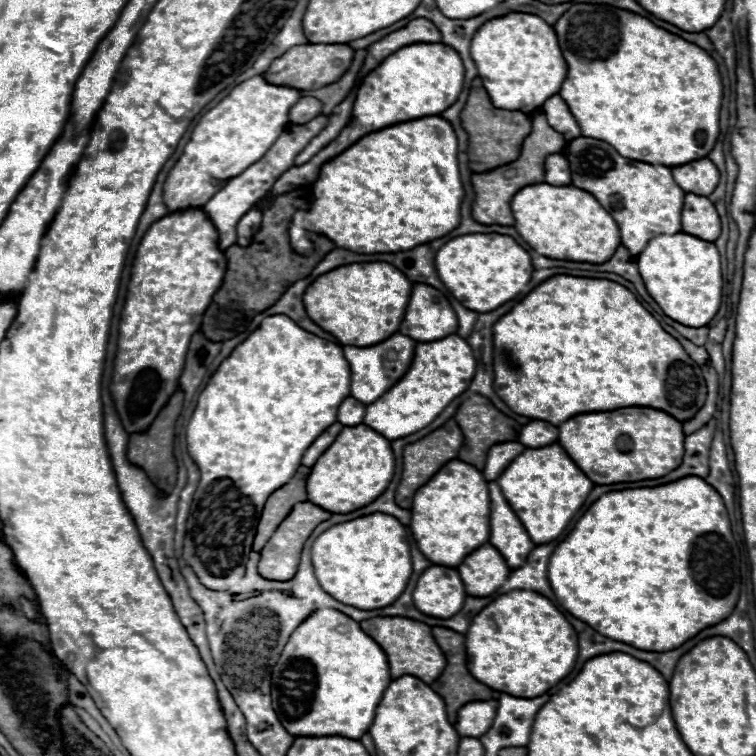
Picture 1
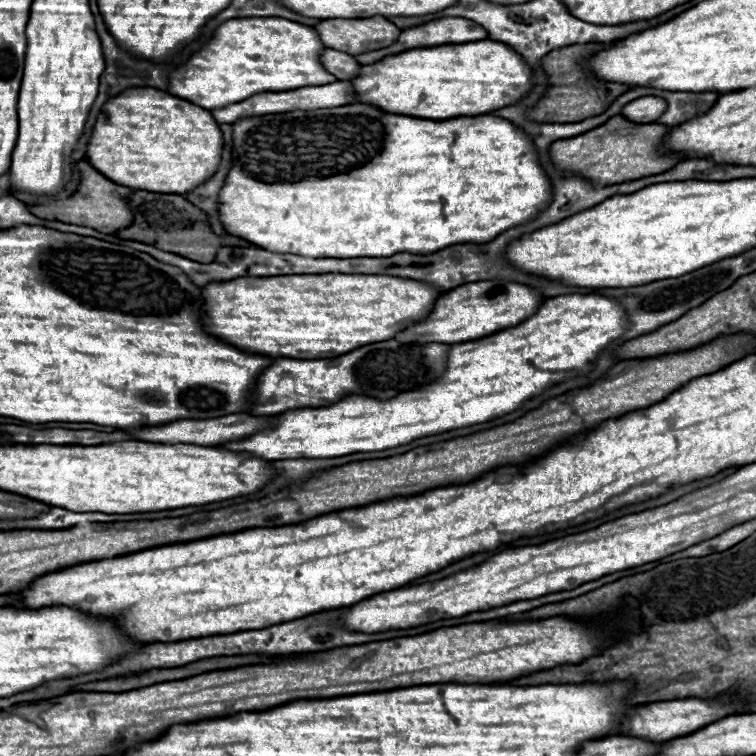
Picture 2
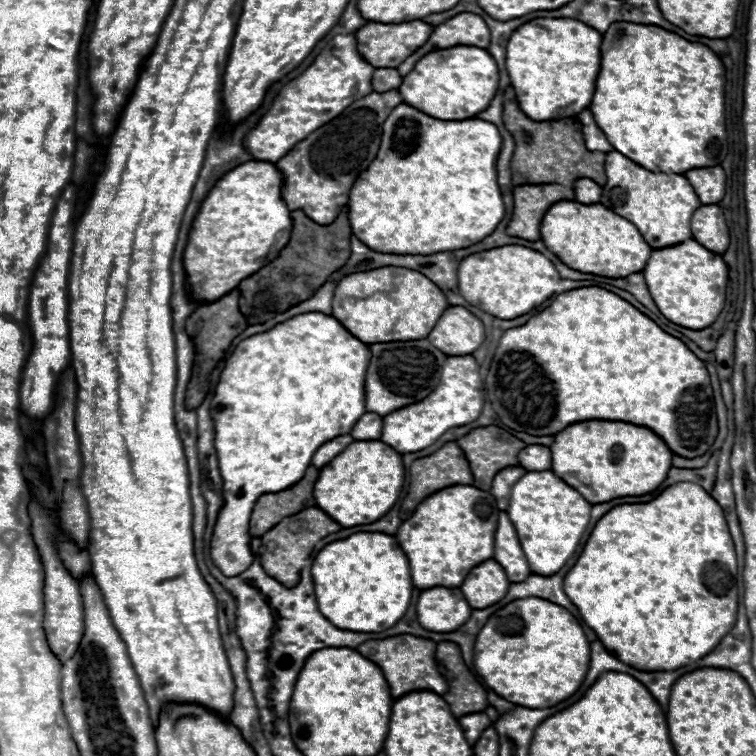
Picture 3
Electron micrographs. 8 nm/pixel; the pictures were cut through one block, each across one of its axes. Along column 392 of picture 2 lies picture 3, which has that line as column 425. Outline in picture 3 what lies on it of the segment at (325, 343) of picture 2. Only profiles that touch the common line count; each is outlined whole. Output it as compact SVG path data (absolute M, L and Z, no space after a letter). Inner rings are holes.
M396 266L350 274L344 282L336 284L332 298L332 316L366 344L426 338L446 308L446 296L436 284L416 270Z

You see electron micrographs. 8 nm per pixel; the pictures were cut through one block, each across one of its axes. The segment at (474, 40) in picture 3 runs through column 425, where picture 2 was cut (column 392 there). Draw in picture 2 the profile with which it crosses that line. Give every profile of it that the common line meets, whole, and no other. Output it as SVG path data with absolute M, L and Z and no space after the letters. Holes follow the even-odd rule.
M442 18L416 28L402 30L398 40L390 44L388 48L358 54L354 58L360 64L376 64L386 56L394 56L412 48L418 48L413 50L432 50L432 46L468 46L468 42L478 42L486 38L488 34L484 34L484 28L476 26L476 22L468 22L466 18Z

